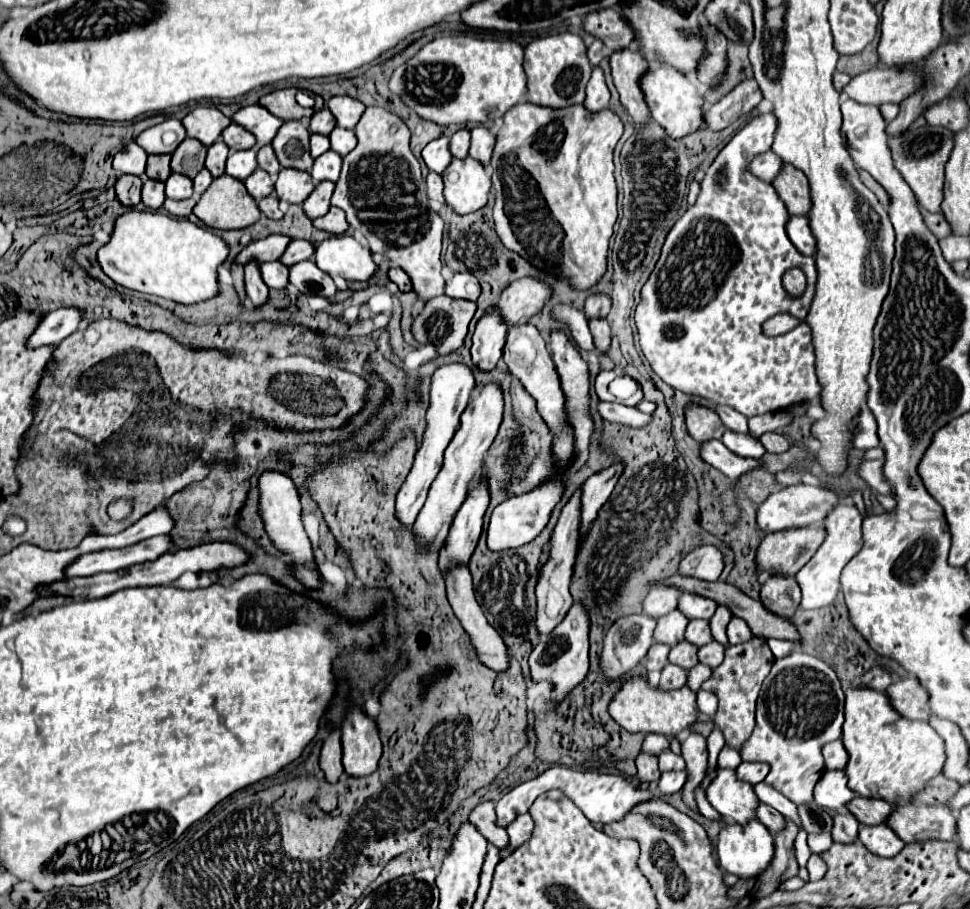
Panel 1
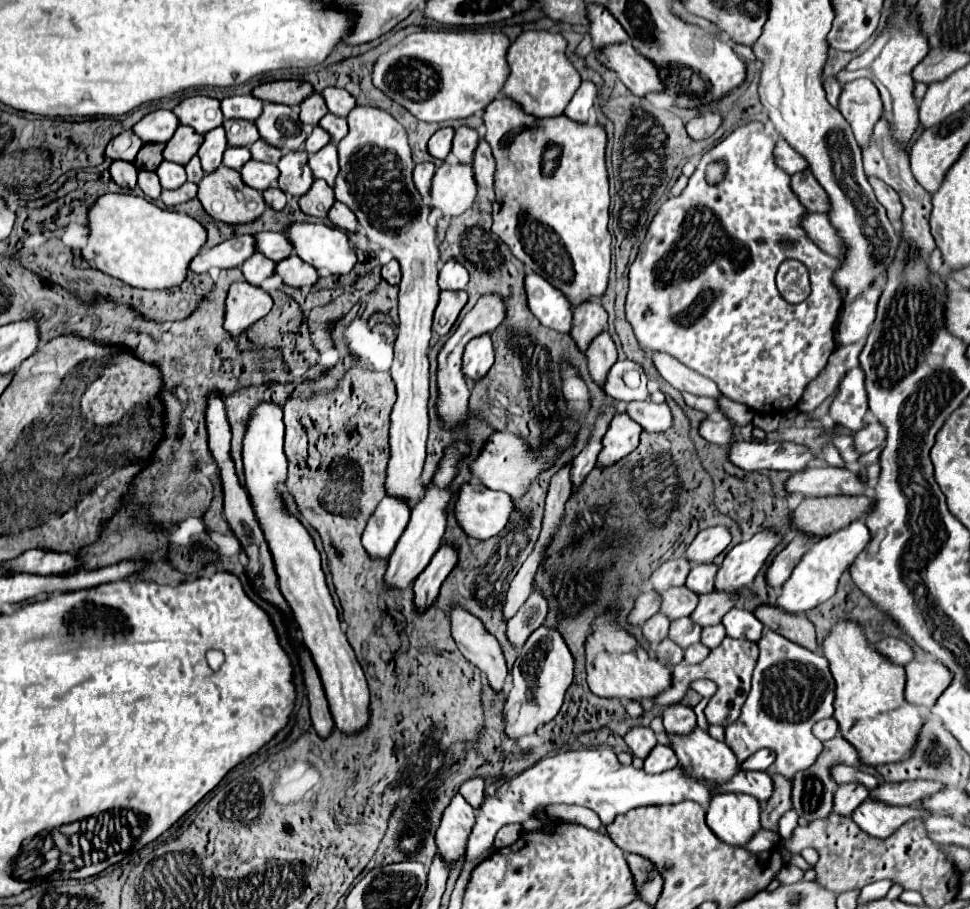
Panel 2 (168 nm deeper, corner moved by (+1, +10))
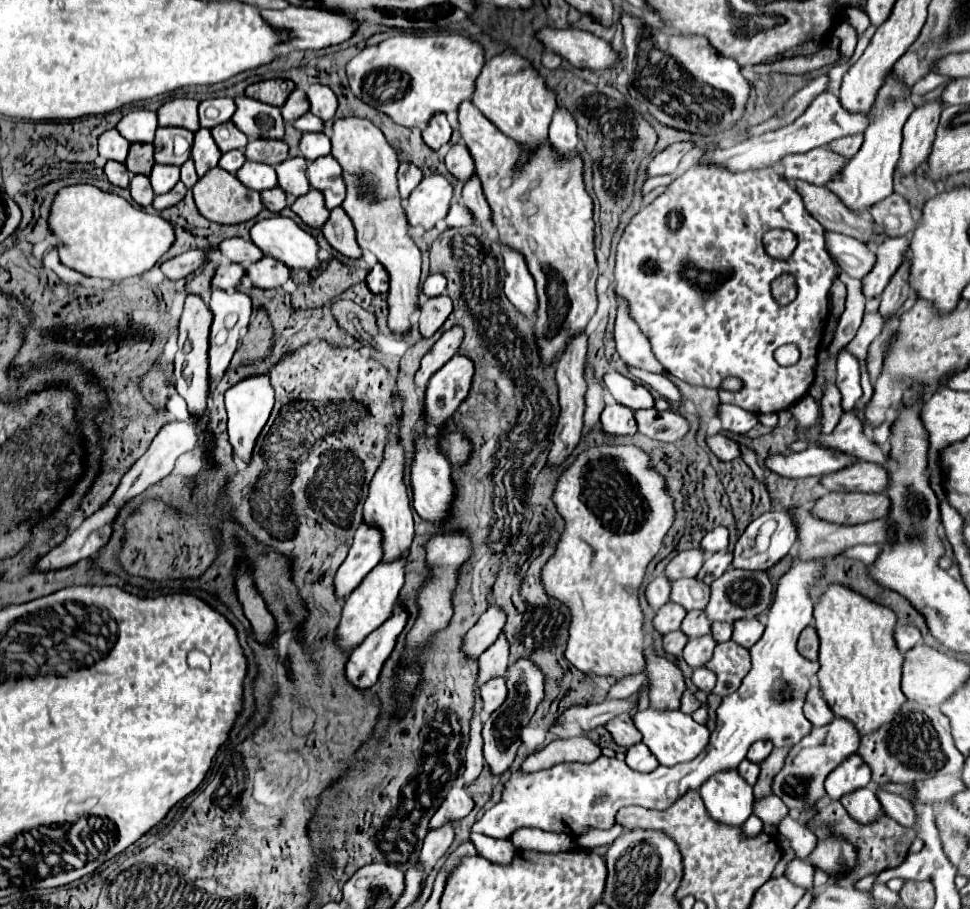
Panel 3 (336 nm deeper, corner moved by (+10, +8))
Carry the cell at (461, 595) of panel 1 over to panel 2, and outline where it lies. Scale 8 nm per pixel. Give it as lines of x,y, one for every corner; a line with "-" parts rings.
454,608
450,620
452,638
462,656
486,674
488,686
494,692
502,692
508,668
498,642
494,642
494,638
482,628
482,622
478,618
468,616
462,608

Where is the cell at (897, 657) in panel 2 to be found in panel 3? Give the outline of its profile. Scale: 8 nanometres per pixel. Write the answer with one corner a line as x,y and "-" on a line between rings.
897,626
895,628
895,646
897,646
897,650
901,650
901,654
911,650
919,642
921,642
921,634
917,628
913,628
913,626

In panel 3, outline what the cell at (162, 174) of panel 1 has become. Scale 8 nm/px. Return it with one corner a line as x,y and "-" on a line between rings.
131,144
129,156
125,160
125,166
131,174
143,174
149,176
153,168
153,144

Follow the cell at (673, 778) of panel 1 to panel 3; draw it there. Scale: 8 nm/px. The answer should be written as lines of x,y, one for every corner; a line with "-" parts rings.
639,742
627,750
625,762
629,768
633,768
637,772
653,772
659,766
657,758
653,758
653,754
649,754
649,748
643,742

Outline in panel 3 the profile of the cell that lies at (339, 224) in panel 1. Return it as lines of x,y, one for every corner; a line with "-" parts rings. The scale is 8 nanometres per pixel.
333,208
329,220
323,224
321,230
323,230
327,242
343,256
347,256
347,258
361,256
361,248
355,240
355,230
353,230
351,218
345,214
343,208

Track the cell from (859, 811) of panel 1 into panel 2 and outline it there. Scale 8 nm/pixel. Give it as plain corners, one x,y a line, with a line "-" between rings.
914,780
914,782
898,782
898,784
890,784
890,782
882,782
874,792
872,798
878,798
886,804
894,804
894,806
912,806
918,804
926,798
930,798
932,794
940,792
944,788
942,782
932,782
932,780

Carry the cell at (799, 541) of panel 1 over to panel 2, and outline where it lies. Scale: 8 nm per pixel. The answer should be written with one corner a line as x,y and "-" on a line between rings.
870,496
804,498
792,512
792,520
798,520
798,524
802,524
806,532
814,532
814,536
830,536
866,516
872,506
874,498

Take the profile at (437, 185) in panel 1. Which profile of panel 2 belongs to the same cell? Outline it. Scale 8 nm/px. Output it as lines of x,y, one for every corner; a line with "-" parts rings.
432,162
416,164
412,178
414,178
414,186
416,186
416,190
422,194
424,200
430,198
430,190
428,190
428,188
430,188
430,180
432,180
432,176
434,176
434,164
432,164

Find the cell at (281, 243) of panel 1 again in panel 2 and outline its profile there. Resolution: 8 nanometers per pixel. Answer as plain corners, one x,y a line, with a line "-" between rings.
234,236
210,250
202,250
194,260
190,260
190,272
204,274
210,268
238,268
246,258
254,254
252,236

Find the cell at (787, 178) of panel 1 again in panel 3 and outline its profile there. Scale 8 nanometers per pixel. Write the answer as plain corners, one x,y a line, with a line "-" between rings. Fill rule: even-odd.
795,182
795,190
801,194
805,210
823,224
825,230
853,236
861,242
883,242
883,232
875,228
871,218
855,216
845,204
829,192
827,186
813,186
809,182
-
877,232
877,236
875,236

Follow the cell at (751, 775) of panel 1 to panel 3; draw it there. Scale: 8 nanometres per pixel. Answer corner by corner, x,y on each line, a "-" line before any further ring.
755,742
755,744
749,748
747,760
753,762
753,764
761,764
771,750
773,750
773,744
771,744
771,742

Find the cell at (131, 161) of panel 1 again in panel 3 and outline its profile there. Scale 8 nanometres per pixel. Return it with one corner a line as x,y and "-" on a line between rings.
107,130
99,136
99,154
107,160
123,162
127,158
129,146
131,146
129,140
121,138
121,134
117,134
117,130

